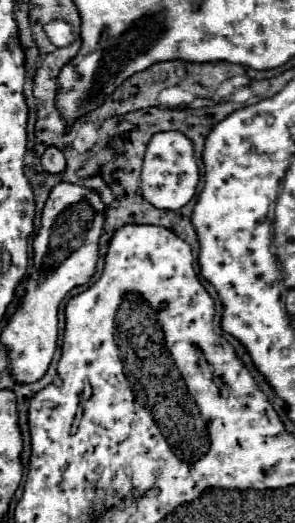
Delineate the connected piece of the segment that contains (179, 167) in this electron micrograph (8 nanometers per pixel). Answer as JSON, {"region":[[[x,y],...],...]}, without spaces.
{"region":[[[174,130],[154,134],[154,138],[148,142],[142,176],[140,176],[142,196],[156,208],[180,210],[196,194],[198,180],[200,180],[200,174],[198,174],[198,164],[194,156],[194,144],[190,142],[190,138]]]}

